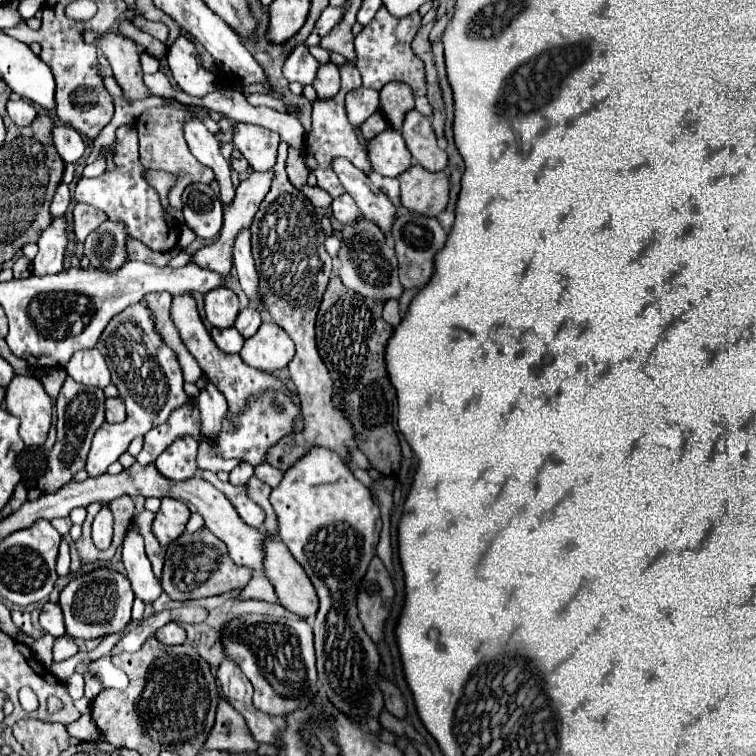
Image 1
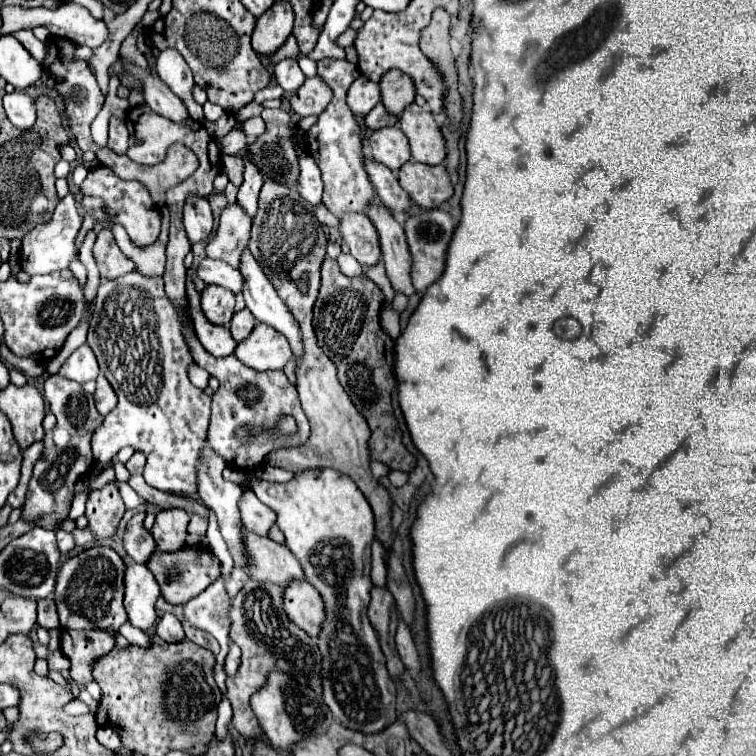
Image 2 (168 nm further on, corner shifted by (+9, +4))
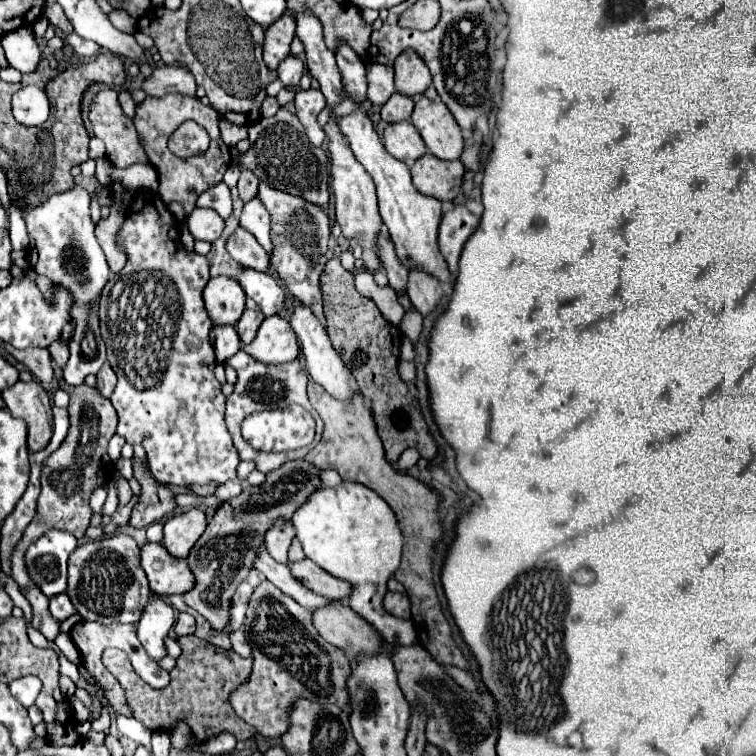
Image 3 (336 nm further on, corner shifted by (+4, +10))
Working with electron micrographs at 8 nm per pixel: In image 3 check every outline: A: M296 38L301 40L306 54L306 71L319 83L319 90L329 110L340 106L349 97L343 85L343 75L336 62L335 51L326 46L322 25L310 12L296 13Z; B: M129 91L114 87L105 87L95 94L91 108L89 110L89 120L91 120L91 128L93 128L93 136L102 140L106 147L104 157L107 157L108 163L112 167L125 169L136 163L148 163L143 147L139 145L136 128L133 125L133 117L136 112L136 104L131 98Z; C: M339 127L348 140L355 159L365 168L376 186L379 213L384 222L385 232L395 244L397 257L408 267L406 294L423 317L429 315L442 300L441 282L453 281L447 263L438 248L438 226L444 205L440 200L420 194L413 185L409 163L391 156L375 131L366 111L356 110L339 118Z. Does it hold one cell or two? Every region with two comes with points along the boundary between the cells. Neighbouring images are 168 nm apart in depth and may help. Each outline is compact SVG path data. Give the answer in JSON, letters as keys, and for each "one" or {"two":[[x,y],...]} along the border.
{"A":"one","B":{"two":[[118,90],[117,101],[122,111],[131,119]]},"C":{"two":[[408,268],[418,267],[439,281]]}}

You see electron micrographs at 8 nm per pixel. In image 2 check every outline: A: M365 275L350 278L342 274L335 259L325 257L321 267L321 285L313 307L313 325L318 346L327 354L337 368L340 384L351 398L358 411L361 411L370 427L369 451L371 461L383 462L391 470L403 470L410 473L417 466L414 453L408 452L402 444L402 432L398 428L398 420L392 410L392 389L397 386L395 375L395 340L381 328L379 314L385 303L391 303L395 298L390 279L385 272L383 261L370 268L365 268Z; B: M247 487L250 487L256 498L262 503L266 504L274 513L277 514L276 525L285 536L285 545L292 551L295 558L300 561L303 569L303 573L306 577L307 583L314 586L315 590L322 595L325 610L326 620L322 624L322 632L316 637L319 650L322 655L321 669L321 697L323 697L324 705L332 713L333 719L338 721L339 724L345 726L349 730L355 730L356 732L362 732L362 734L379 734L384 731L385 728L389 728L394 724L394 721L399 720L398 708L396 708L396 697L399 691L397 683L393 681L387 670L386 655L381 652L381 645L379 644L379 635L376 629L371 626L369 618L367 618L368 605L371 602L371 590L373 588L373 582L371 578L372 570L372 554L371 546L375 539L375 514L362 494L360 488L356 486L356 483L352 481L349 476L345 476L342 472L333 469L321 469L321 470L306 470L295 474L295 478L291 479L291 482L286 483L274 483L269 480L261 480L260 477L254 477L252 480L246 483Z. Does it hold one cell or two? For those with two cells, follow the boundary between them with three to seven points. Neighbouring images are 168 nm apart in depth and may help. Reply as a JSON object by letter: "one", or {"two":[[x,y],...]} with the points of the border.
{"A":{"two":[[365,274],[380,290],[385,302]]},"B":"one"}

